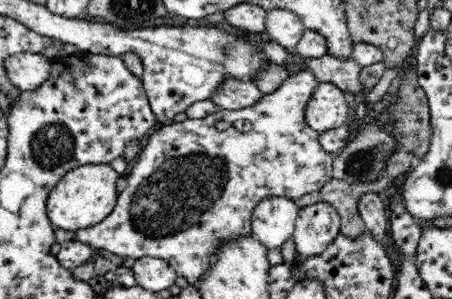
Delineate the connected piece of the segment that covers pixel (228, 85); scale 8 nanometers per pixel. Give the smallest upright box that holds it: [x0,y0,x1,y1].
[211,78,263,110]

